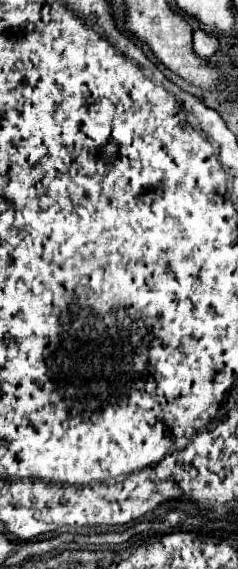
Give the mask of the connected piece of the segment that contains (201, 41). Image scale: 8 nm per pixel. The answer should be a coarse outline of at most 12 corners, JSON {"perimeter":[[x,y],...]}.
{"perimeter":[[197,30],[193,48],[209,58],[219,48],[215,34]]}

